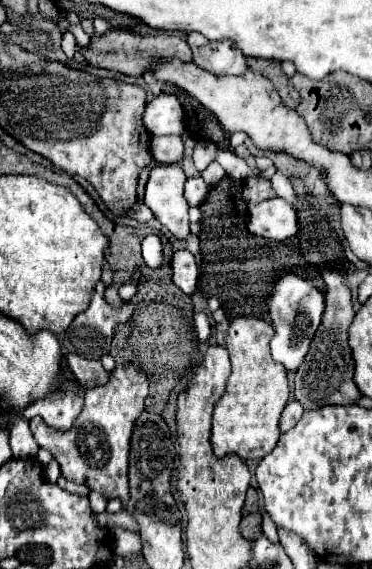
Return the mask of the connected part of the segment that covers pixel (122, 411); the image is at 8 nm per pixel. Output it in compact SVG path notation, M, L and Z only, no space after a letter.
M127 361L117 365L111 373L107 385L97 389L87 389L85 405L75 425L67 431L51 429L43 417L33 417L29 421L31 433L39 447L45 447L61 465L65 479L75 483L85 483L89 489L105 493L109 499L129 499L129 443L137 419L143 413L143 401L149 393L149 377L141 369Z

